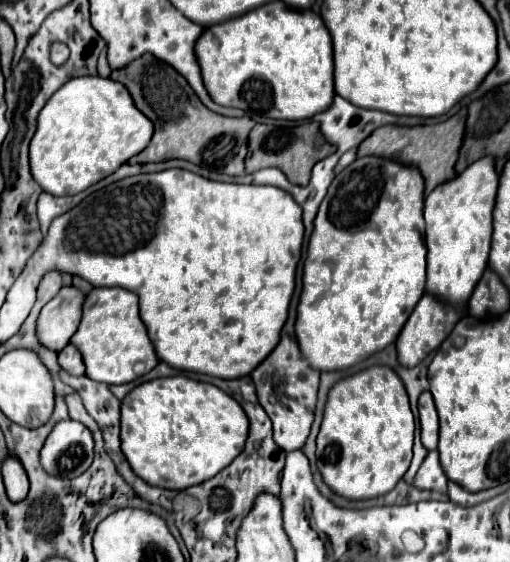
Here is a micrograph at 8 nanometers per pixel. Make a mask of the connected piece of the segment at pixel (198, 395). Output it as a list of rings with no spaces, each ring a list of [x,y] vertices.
[[[185,376],[143,382],[133,388],[121,402],[121,450],[137,476],[159,488],[183,490],[213,478],[243,450],[247,430],[249,420],[243,408],[229,394],[213,384],[197,382]]]

